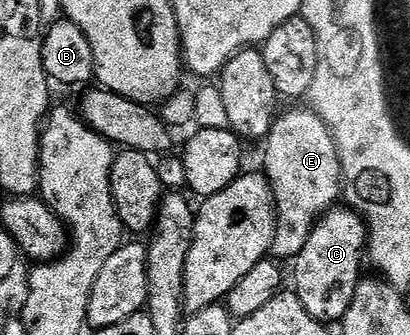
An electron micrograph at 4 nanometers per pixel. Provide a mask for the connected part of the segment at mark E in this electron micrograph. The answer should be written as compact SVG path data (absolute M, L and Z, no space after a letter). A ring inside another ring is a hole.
M313 109L290 110L287 114L279 113L270 126L268 136L261 143L262 166L266 182L270 185L270 195L274 197L274 239L270 245L270 254L275 259L293 260L304 252L308 236L319 218L339 201L342 189L342 165L338 159L338 149L330 130Z

